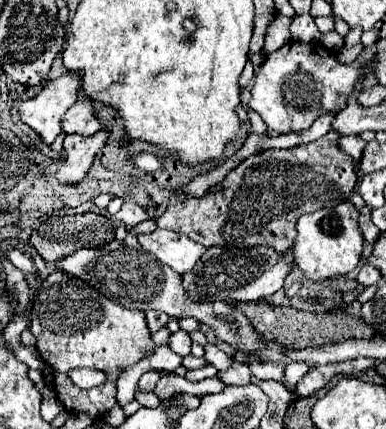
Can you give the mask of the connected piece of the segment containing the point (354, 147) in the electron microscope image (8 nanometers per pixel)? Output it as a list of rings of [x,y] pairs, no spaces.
[[[347,135],[347,137],[339,137],[339,149],[343,149],[353,161],[355,161],[355,171],[357,177],[361,177],[363,173],[359,173],[359,157],[363,155],[363,147],[365,141],[359,135]]]

